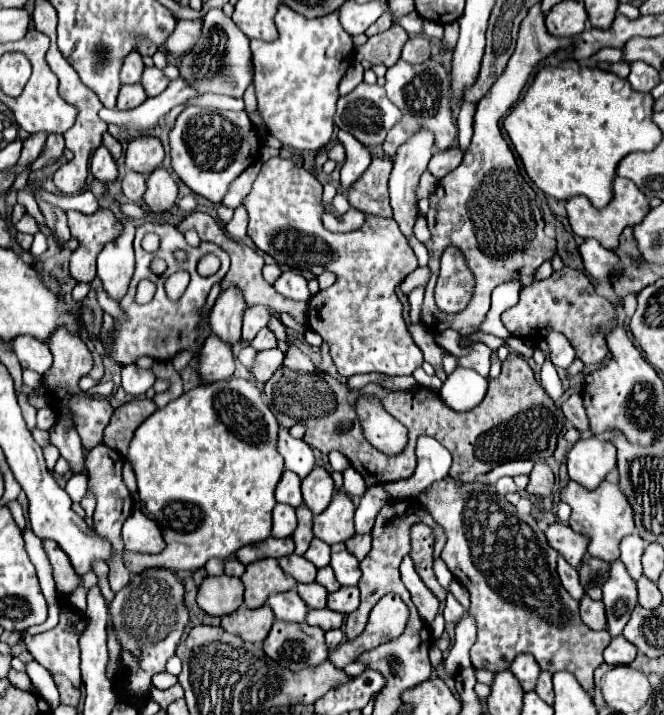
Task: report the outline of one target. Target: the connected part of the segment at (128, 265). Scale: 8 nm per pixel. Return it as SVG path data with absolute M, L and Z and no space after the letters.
M124 222L124 232L112 240L104 250L98 254L98 278L102 282L104 292L120 302L122 296L126 296L128 284L134 274L134 224Z

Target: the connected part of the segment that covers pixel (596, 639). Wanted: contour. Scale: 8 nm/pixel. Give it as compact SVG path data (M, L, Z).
M446 478L442 482L436 482L436 484L430 484L420 496L418 496L420 504L424 504L424 510L430 512L430 516L444 528L446 532L446 546L442 550L442 560L448 564L448 570L454 574L456 580L464 582L464 586L468 588L470 592L470 616L476 620L476 628L478 628L478 636L476 636L476 642L470 650L470 660L472 660L472 666L474 668L484 668L484 670L490 670L492 674L494 672L502 672L502 670L508 670L510 668L510 662L518 656L518 654L532 654L536 658L536 662L540 664L542 670L548 670L548 672L558 672L558 670L568 670L570 674L576 676L578 684L590 692L594 688L594 670L604 662L602 658L602 652L604 648L610 644L612 636L608 632L596 632L596 630L590 630L582 620L580 620L580 612L578 612L578 602L564 590L564 586L560 584L560 578L558 578L558 572L556 572L556 560L558 560L558 552L548 544L544 532L540 530L536 518L532 514L520 514L512 504L504 504L504 508L500 506L498 502L498 494L492 486L484 484L484 482L472 482L472 490L468 490L466 486Z

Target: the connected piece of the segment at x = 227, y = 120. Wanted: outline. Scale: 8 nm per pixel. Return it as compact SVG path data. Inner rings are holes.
M188 106L170 132L172 168L178 178L210 202L220 202L230 182L258 160L258 134L246 112Z

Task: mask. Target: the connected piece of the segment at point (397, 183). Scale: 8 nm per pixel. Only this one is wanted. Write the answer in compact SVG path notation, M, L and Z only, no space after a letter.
M420 130L416 134L412 134L404 146L400 146L396 150L396 156L392 156L394 168L392 168L392 176L390 176L390 200L392 200L392 208L394 208L394 220L398 222L402 234L412 236L412 226L416 222L416 186L418 180L422 176L422 172L428 166L428 160L434 154L434 136L428 130Z

